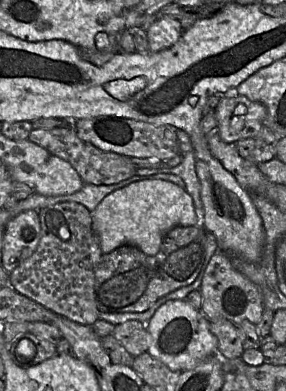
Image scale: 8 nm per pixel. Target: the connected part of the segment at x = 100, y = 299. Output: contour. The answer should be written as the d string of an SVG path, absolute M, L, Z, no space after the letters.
M177 226L163 239L160 250L153 256L146 255L133 245L122 245L112 252L102 254L94 268L94 301L101 313L139 313L148 310L158 299L190 285L197 277L205 256L206 229L198 226Z

